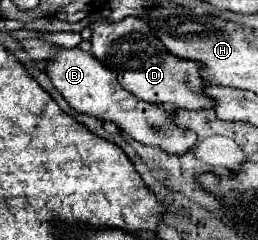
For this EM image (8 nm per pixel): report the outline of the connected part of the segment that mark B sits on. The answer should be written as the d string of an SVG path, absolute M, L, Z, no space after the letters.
M59 46L59 50L53 50L51 58L47 60L45 72L51 78L53 86L69 102L69 106L73 106L83 114L89 114L101 120L111 120L141 144L159 146L169 154L183 154L189 148L193 148L193 144L197 142L195 132L179 130L161 106L153 102L143 102L135 98L131 92L127 92L125 88L121 88L121 84L117 82L111 70L107 70L95 56L79 50L77 46L75 48Z

